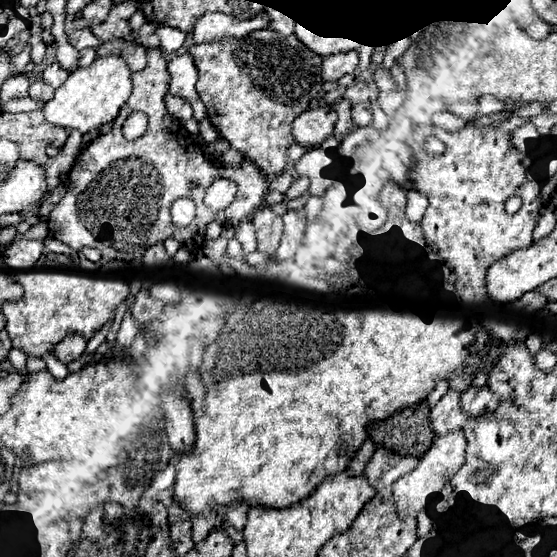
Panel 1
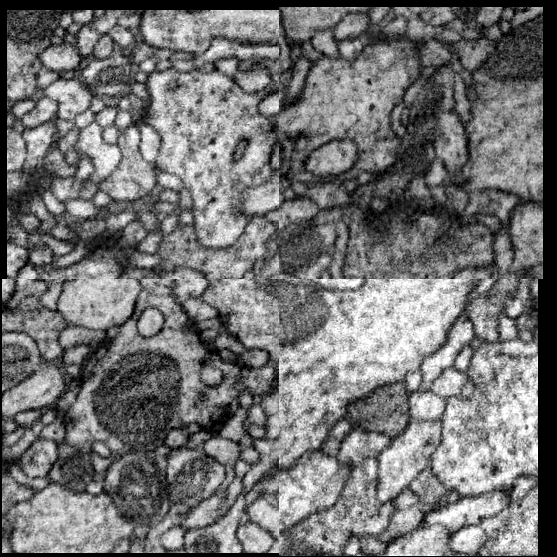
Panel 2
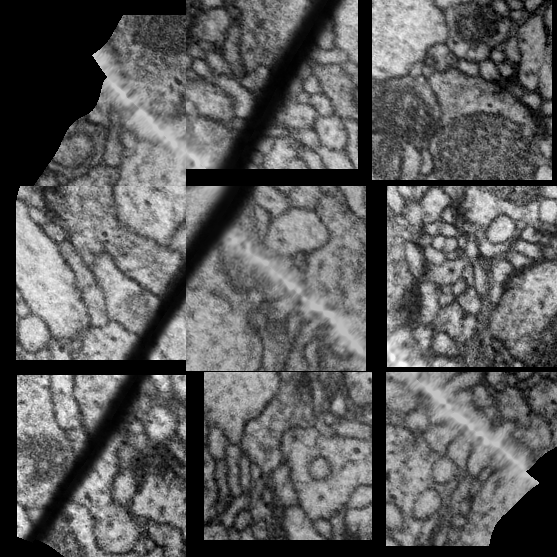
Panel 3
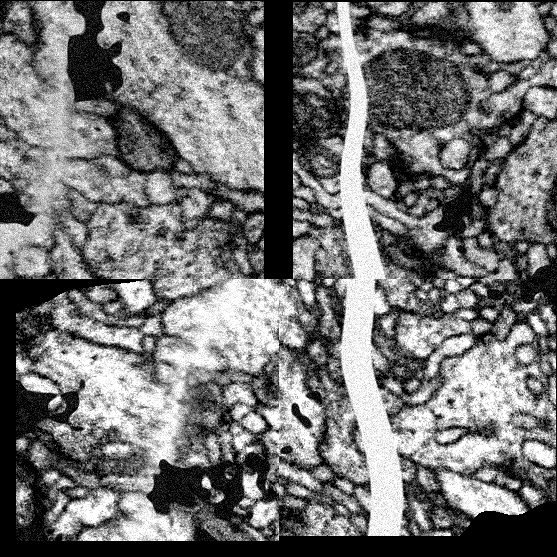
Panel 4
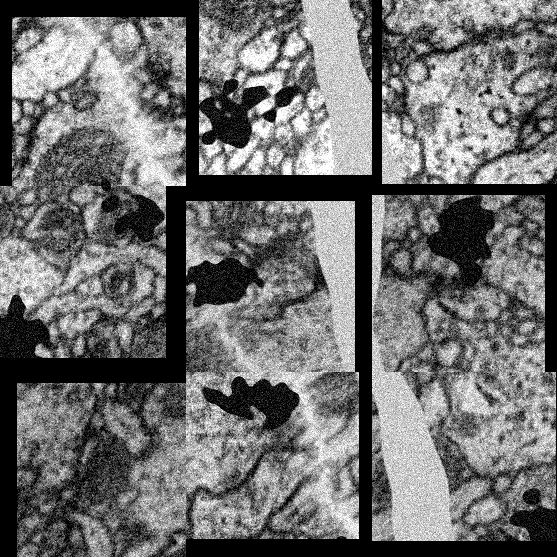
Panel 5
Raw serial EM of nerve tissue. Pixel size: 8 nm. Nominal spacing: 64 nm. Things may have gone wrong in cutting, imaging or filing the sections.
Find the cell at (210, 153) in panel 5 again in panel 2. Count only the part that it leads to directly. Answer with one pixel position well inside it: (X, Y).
(257, 414)

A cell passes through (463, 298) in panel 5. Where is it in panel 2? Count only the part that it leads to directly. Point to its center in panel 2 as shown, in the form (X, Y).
(485, 310)

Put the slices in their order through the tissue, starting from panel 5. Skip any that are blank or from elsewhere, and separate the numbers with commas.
5, 1, 2, 4, 3

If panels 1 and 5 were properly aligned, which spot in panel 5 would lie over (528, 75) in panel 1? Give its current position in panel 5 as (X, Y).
(505, 0)

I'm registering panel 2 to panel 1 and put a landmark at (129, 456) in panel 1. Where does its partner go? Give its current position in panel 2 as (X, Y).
(398, 157)

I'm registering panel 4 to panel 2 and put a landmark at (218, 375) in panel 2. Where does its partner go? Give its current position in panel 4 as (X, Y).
(458, 161)

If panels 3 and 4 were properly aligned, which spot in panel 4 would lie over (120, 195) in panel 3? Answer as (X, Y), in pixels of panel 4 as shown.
(7, 119)

